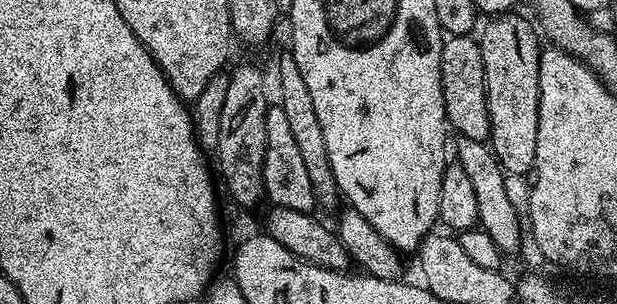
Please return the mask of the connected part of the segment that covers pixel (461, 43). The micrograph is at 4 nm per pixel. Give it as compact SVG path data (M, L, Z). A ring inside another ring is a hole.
M473 34L451 35L442 44L440 53L440 77L442 78L442 92L444 93L444 109L446 122L451 128L459 132L461 138L486 143L490 137L490 113L486 100L486 82L484 81L484 57L482 44Z

